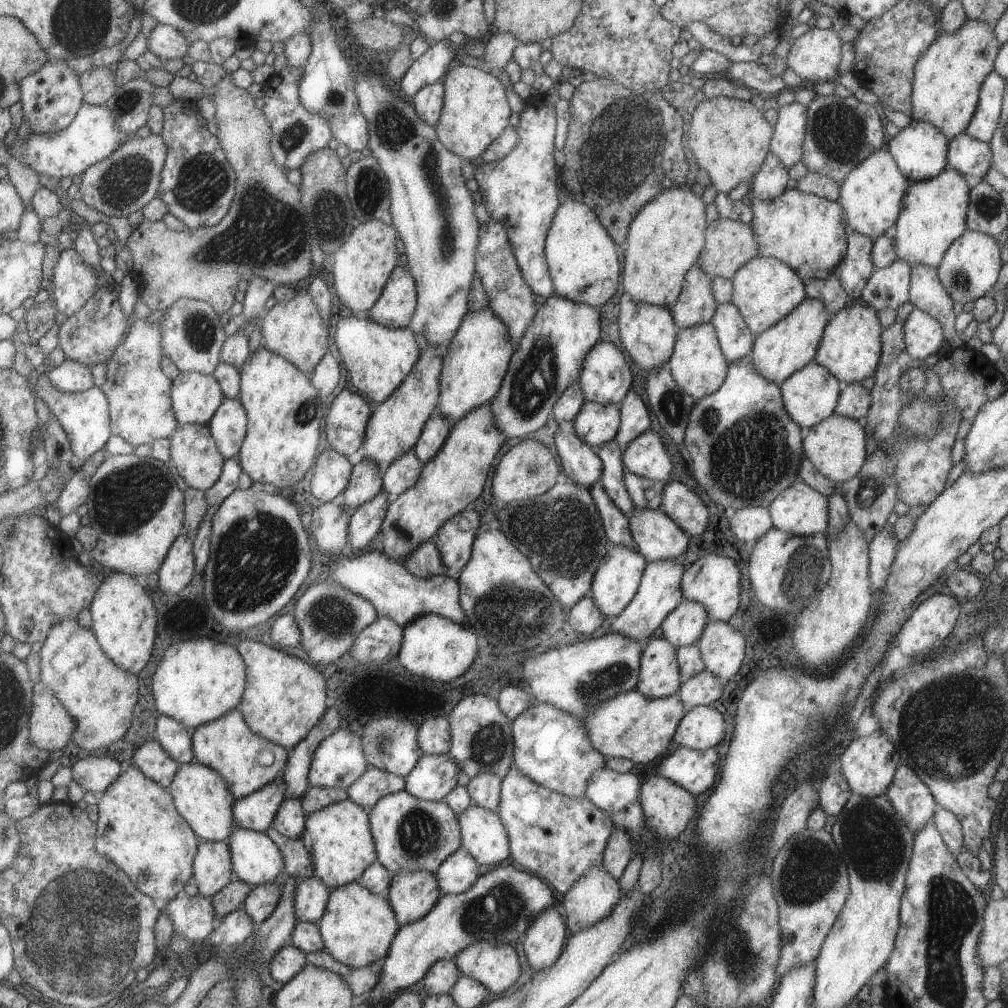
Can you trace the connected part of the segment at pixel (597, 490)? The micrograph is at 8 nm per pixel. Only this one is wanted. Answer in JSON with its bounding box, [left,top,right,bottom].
[587,481,636,550]

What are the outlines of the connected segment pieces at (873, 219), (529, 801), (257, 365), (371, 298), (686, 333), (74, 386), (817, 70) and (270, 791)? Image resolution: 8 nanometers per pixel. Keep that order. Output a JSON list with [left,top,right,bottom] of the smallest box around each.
[[837,148,909,240],[496,768,612,894],[238,345,326,490],[331,220,397,312],[668,323,728,402],[46,359,93,392],[784,27,841,87],[232,778,285,832]]

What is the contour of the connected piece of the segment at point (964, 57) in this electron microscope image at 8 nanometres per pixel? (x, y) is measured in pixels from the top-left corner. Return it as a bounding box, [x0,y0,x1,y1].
[911,20,999,138]

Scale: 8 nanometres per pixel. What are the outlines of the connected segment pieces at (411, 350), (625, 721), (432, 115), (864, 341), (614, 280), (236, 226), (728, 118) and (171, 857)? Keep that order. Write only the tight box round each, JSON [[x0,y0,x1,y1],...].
[[333,315,419,402],[581,690,686,764],[411,80,443,127],[814,299,881,384],[544,195,621,310],[126,73,311,314],[687,97,772,193],[94,766,199,904]]

